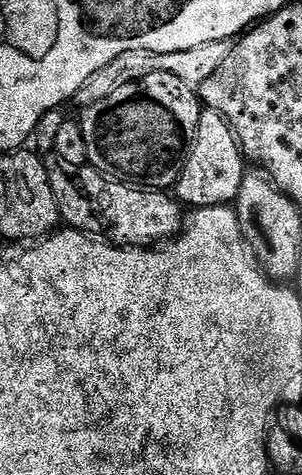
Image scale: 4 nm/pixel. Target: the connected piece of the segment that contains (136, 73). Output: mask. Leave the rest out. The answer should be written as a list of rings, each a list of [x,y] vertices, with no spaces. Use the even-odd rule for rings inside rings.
[[[211,41],[207,45],[195,45],[195,49],[183,49],[179,53],[151,53],[143,49],[131,49],[131,53],[119,53],[119,57],[111,61],[111,65],[103,65],[99,73],[91,73],[91,77],[83,81],[83,89],[79,89],[75,103],[78,103],[78,108],[87,108],[95,101],[103,101],[103,97],[107,97],[108,94],[115,93],[115,89],[131,81],[139,81],[151,73],[171,73],[179,77],[179,81],[187,81],[189,87],[200,88],[201,83],[207,81],[207,77],[211,77],[211,73],[215,73],[215,69],[219,69],[223,61],[227,61],[229,48],[228,42]]]

